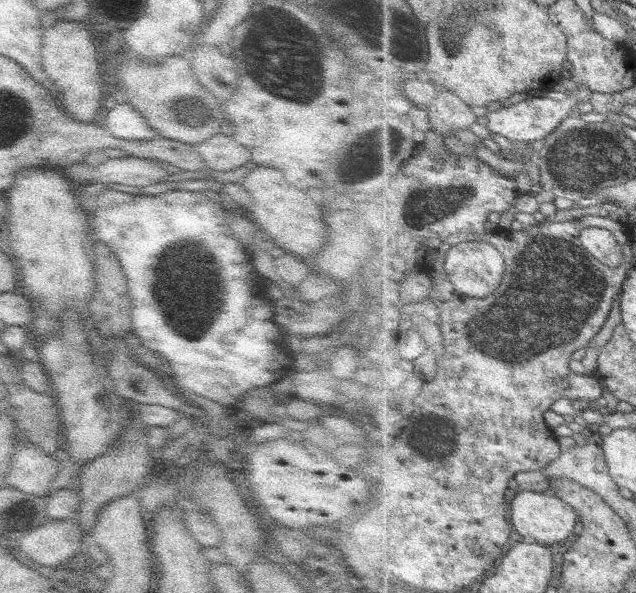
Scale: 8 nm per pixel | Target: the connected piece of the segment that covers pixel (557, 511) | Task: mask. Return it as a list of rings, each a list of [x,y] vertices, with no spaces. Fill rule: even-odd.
[[[539,491],[520,492],[512,502],[511,518],[515,523],[515,530],[523,536],[531,536],[542,545],[557,544],[567,540],[580,521],[578,510],[569,504],[566,500],[554,496],[552,493],[543,493]]]

